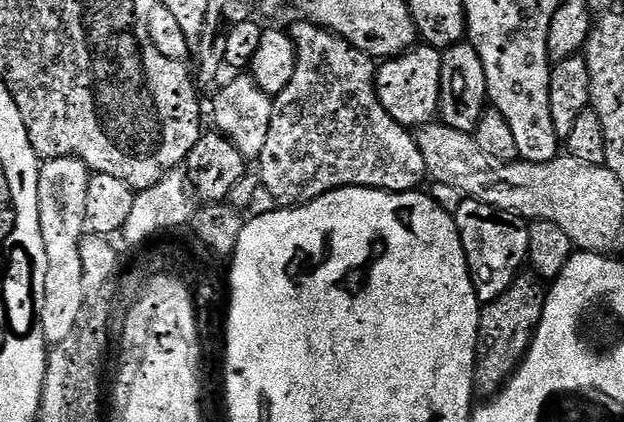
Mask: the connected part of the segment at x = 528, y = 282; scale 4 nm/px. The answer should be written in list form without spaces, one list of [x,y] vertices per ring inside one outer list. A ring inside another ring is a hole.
[[[521,273],[516,276],[510,289],[502,293],[500,299],[483,304],[478,325],[476,364],[472,382],[477,396],[497,395],[520,367],[520,362],[528,355],[532,338],[536,336],[536,326],[540,324],[544,312],[545,298],[546,287],[540,276],[535,273]]]

